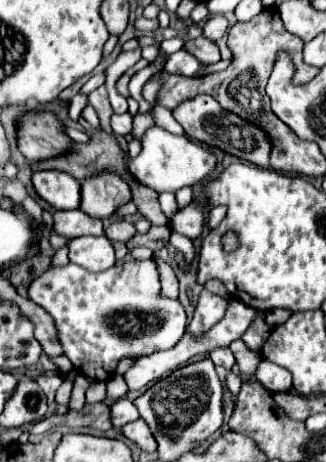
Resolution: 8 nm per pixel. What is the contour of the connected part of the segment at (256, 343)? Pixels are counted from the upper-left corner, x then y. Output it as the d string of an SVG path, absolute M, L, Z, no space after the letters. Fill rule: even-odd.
M257 311L257 319L251 323L249 331L241 339L247 345L247 349L251 349L253 353L259 353L263 349L263 345L267 343L267 339L271 337L271 331L273 329L265 323L265 315L261 311Z

